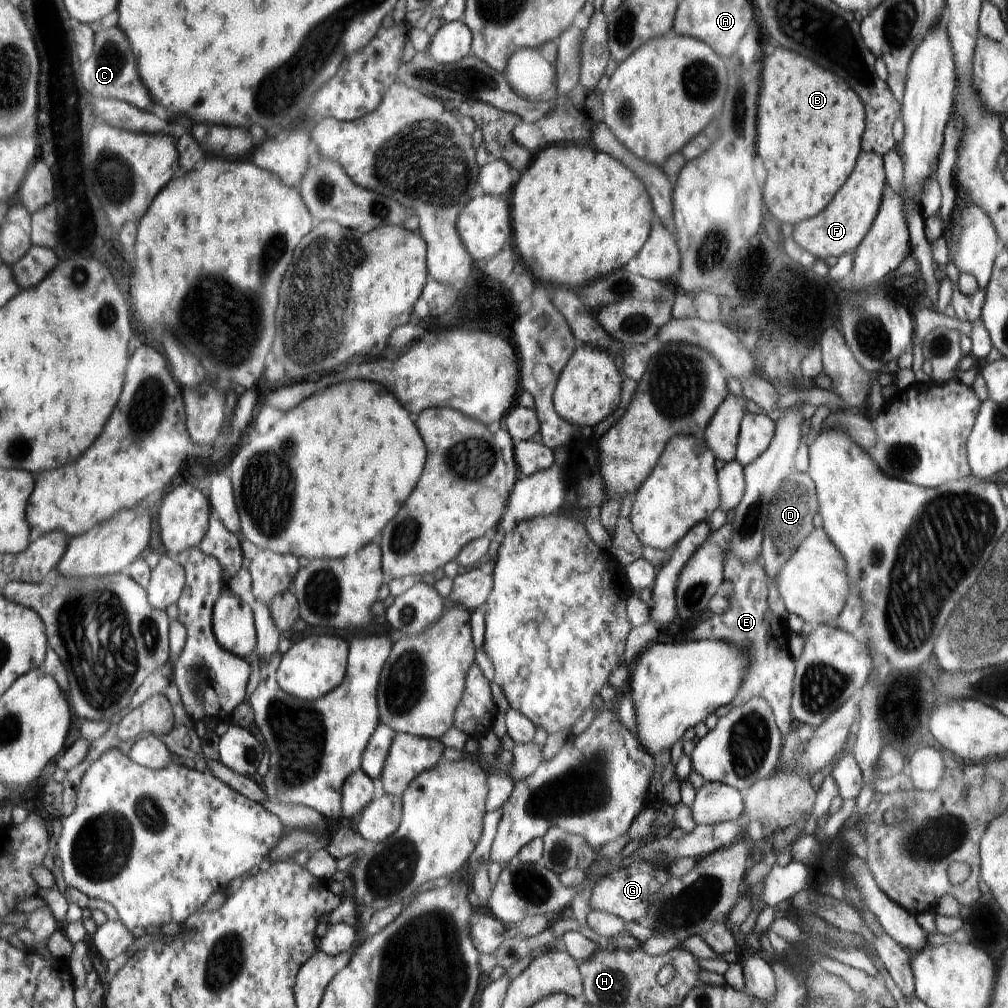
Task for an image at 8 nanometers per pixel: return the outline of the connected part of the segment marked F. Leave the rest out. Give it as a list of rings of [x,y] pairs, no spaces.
[[[862,151],[852,174],[834,195],[832,202],[820,214],[794,224],[791,234],[794,242],[816,259],[841,257],[844,253],[856,249],[878,214],[886,182],[883,156]]]

